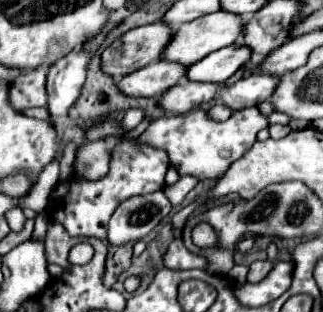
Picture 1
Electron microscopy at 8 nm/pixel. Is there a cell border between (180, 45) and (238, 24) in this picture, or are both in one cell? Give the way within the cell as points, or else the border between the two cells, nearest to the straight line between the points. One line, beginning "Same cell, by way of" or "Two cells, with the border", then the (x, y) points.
Same cell, by way of (209, 35)

